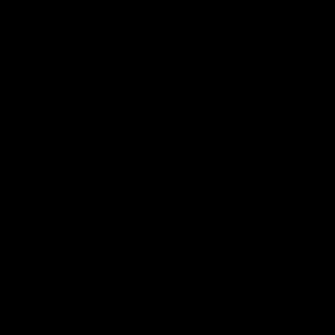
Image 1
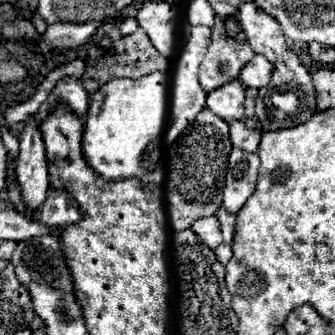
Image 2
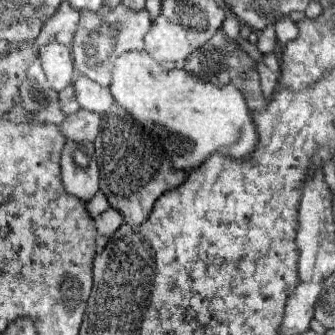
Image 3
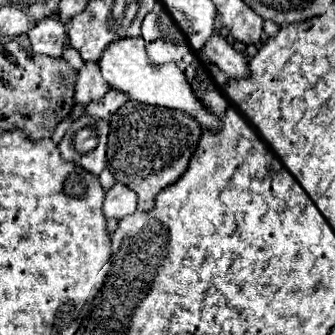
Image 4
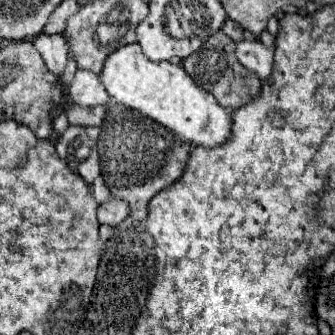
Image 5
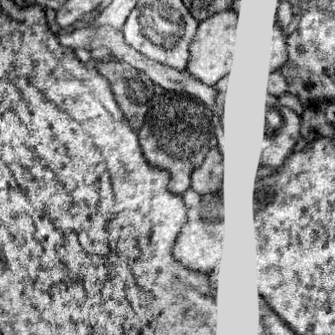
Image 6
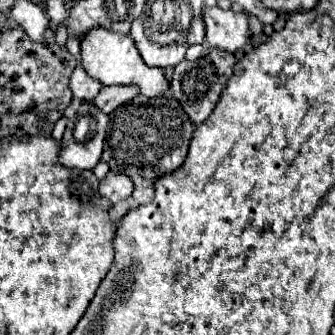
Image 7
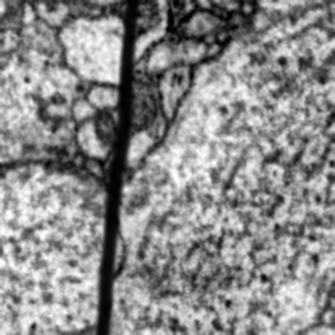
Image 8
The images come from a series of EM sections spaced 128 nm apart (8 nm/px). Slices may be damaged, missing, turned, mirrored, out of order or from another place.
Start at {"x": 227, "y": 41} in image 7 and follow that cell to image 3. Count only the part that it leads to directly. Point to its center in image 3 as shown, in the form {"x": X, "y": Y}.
{"x": 269, "y": 68}

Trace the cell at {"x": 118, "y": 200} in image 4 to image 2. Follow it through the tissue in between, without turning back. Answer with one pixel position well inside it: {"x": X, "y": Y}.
{"x": 208, "y": 231}

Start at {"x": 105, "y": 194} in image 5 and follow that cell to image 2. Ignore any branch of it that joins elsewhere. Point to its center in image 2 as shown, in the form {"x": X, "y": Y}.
{"x": 226, "y": 220}

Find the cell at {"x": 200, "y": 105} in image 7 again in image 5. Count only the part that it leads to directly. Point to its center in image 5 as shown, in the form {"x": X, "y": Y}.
{"x": 215, "y": 67}

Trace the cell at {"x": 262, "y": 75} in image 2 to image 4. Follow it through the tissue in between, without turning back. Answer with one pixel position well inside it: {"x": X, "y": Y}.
{"x": 48, "y": 37}

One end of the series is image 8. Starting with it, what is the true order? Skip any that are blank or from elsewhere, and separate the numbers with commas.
8, 6, 7, 4, 5, 3, 2

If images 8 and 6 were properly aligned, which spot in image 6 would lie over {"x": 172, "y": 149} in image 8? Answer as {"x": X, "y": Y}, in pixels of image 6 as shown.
{"x": 134, "y": 164}

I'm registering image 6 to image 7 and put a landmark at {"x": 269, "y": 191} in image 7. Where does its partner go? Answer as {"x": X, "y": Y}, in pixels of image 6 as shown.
{"x": 49, "y": 190}

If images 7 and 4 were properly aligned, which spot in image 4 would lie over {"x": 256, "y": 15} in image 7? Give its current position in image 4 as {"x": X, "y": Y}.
{"x": 243, "y": 28}

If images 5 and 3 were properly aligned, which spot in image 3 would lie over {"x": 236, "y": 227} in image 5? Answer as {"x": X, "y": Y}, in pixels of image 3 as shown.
{"x": 236, "y": 227}

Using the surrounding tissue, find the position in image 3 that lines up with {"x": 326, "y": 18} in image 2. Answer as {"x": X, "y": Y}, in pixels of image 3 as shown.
{"x": 0, "y": 18}

